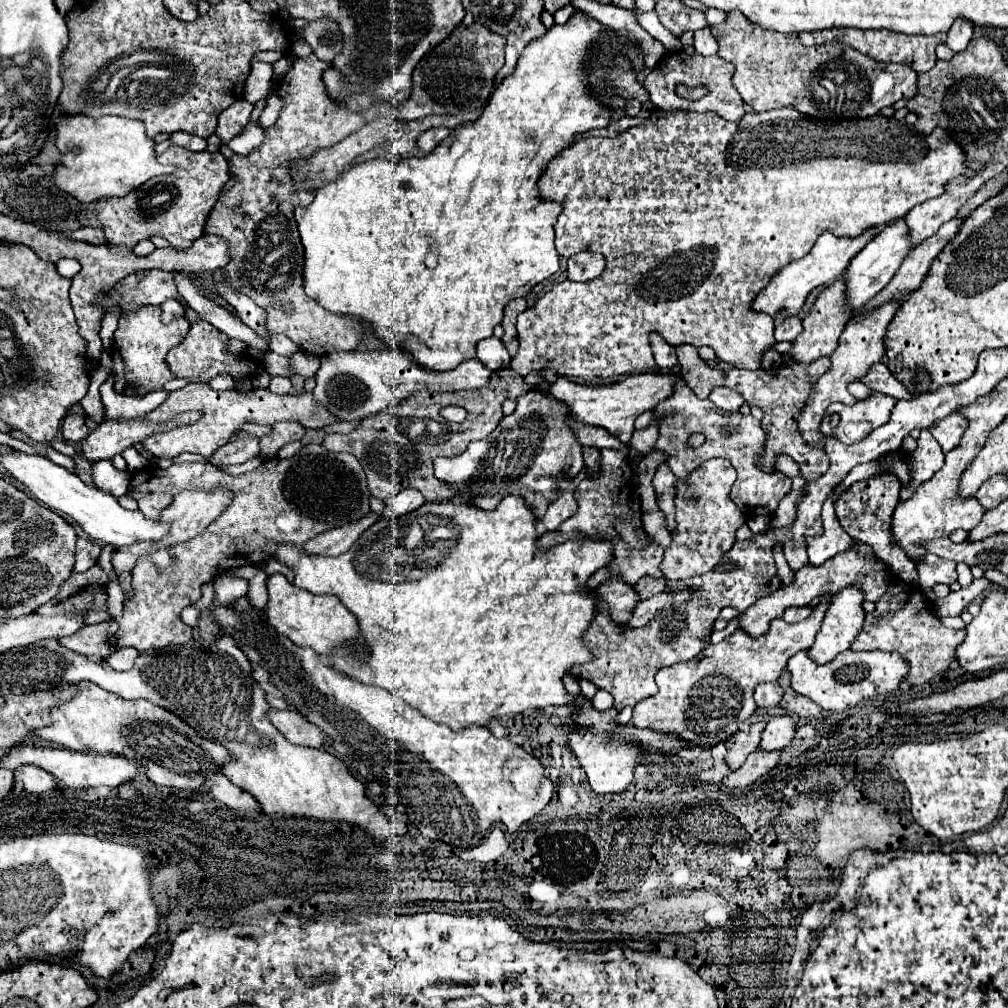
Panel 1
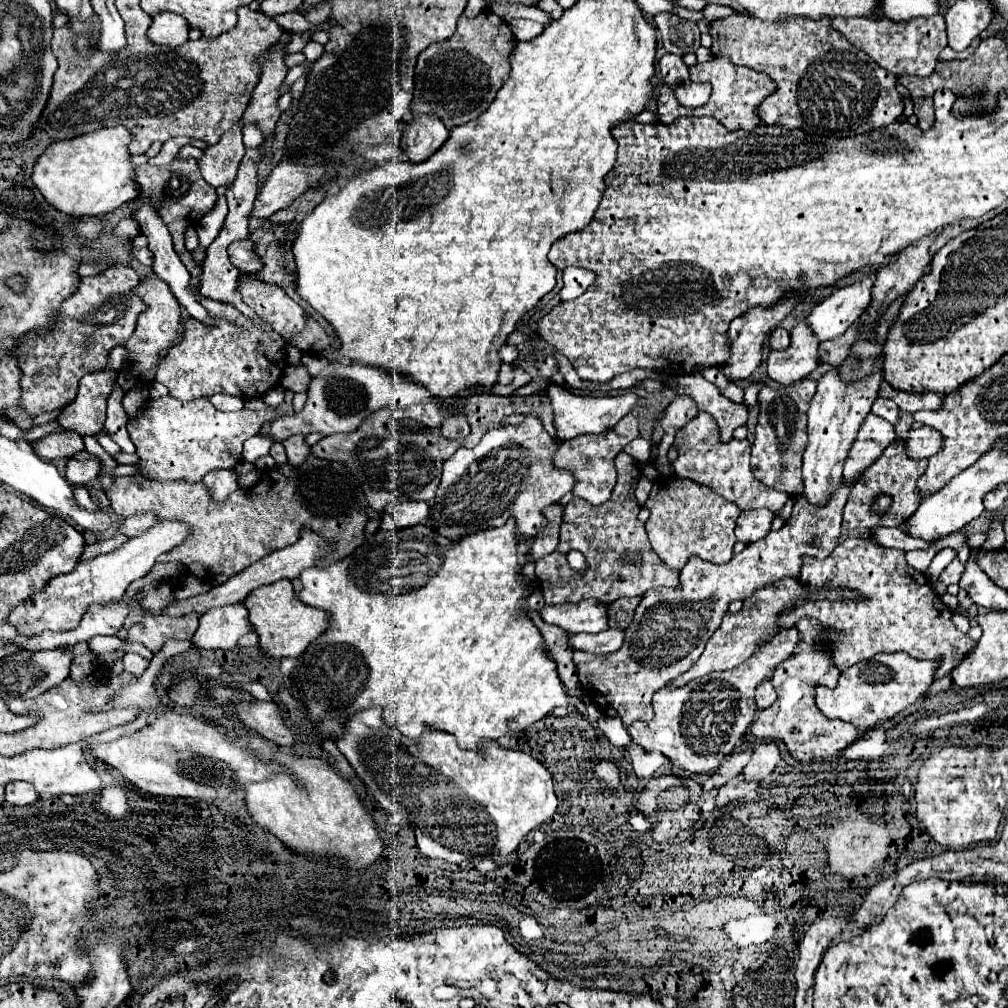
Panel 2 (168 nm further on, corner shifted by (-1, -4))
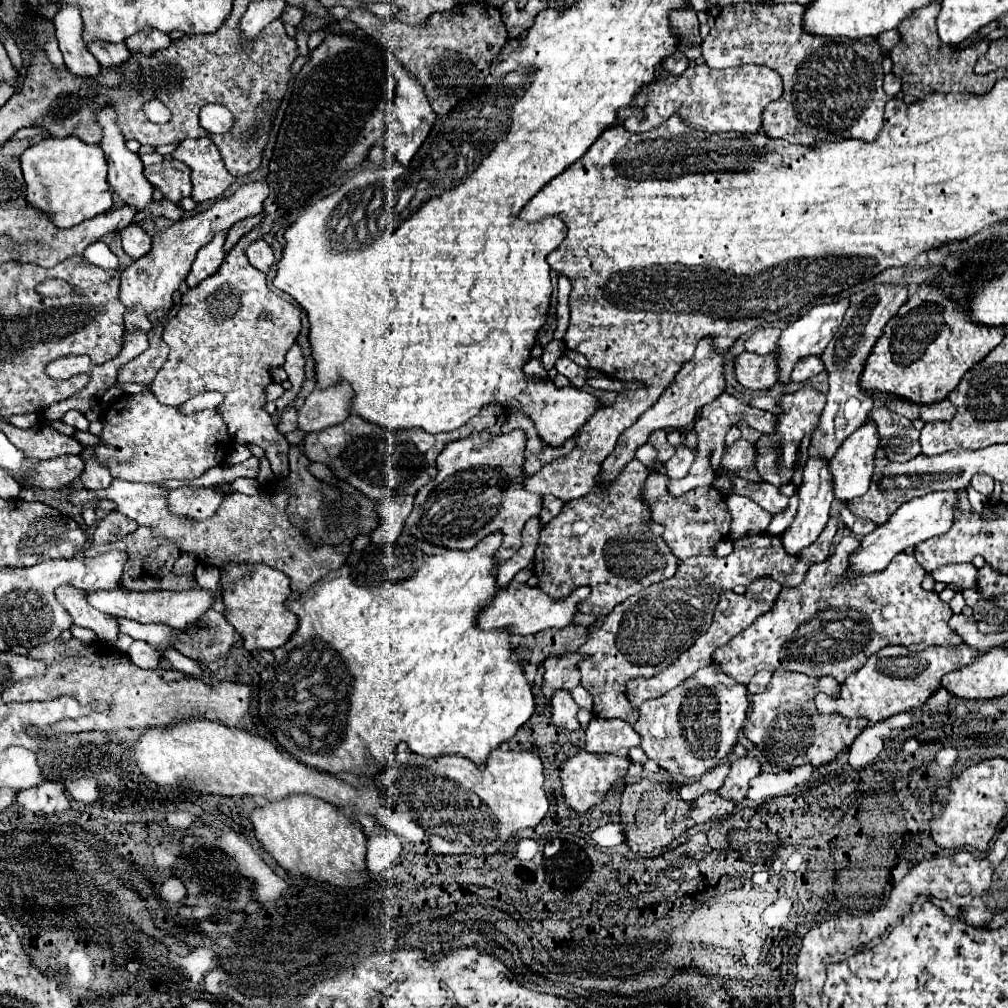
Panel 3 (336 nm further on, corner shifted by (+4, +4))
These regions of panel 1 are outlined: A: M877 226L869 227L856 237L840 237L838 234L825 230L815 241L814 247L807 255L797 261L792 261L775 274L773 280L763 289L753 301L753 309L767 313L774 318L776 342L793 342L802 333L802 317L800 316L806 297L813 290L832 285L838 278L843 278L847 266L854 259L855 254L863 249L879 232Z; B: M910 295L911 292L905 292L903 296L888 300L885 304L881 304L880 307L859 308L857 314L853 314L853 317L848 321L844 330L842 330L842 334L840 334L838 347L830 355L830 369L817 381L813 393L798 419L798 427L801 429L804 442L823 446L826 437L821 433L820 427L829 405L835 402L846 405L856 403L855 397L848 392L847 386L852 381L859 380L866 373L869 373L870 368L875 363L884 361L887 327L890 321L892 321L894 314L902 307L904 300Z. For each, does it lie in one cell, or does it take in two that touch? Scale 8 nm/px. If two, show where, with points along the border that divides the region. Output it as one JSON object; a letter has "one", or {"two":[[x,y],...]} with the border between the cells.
{"A":{"two":[[799,315],[791,314],[782,308],[774,315],[774,318]]},"B":"one"}

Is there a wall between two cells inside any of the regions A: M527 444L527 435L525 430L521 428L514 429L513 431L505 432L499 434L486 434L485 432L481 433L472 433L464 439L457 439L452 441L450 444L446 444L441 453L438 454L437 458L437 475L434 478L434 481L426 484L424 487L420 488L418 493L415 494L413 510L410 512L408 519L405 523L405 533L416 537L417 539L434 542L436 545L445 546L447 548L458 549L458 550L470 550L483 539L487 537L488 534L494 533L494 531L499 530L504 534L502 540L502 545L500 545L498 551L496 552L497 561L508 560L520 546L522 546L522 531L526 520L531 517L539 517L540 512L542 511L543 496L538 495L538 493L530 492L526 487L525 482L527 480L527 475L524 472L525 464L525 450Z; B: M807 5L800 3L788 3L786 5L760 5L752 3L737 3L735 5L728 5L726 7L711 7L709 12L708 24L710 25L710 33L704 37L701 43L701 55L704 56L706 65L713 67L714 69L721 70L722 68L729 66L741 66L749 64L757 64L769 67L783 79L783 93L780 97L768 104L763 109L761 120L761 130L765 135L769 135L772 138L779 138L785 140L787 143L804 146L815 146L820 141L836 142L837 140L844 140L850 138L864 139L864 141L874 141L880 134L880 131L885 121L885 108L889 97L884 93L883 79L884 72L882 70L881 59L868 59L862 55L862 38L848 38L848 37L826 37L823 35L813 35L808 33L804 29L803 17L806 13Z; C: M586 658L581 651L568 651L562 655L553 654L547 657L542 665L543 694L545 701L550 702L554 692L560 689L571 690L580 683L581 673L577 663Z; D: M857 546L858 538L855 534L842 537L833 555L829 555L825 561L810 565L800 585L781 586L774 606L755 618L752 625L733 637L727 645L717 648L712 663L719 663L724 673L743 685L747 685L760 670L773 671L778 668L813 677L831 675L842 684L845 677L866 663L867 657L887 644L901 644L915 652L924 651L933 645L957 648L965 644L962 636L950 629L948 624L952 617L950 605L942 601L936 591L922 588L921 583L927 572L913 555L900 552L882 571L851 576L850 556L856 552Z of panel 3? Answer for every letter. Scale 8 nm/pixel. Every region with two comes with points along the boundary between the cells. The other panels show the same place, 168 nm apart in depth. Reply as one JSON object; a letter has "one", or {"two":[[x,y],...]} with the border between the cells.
{"A":"one","B":"one","C":"one","D":"one"}

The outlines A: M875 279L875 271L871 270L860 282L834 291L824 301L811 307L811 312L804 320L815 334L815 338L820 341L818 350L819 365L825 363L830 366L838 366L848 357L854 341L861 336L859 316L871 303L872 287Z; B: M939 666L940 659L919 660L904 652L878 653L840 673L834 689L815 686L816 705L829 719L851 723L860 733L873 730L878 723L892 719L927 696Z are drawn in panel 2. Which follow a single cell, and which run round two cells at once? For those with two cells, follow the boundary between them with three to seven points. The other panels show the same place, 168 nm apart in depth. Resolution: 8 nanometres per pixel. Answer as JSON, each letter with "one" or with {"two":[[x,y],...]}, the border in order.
{"A":{"two":[[858,320],[839,336],[820,343]]},"B":"one"}

